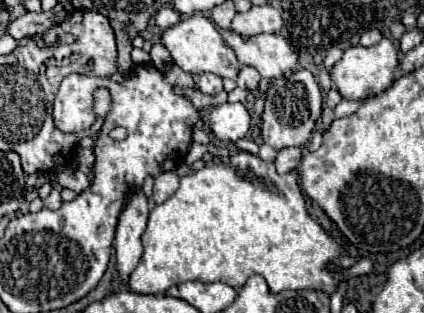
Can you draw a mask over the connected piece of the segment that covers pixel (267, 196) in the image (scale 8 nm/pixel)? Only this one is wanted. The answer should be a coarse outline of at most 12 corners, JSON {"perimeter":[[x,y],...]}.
{"perimeter":[[238,151],[150,211],[126,283],[342,281],[296,177]]}

